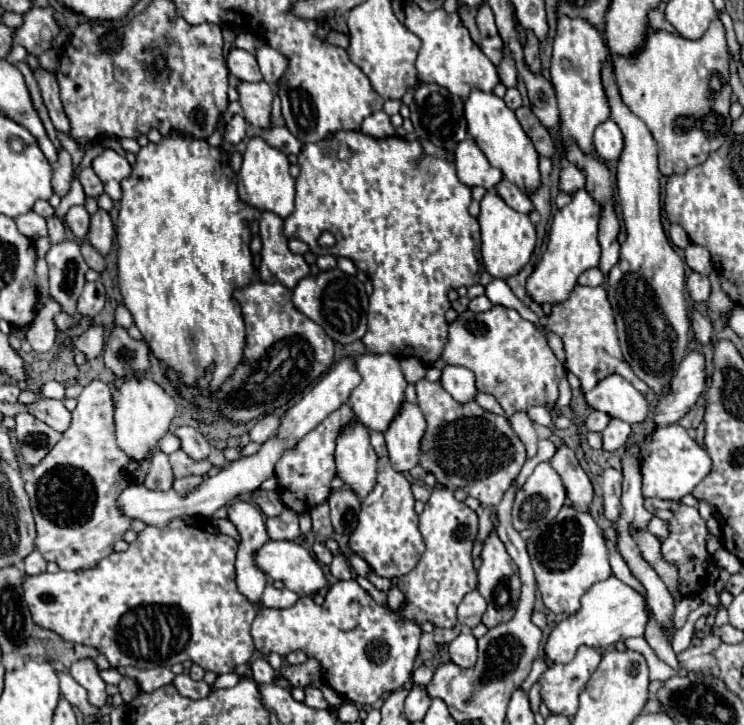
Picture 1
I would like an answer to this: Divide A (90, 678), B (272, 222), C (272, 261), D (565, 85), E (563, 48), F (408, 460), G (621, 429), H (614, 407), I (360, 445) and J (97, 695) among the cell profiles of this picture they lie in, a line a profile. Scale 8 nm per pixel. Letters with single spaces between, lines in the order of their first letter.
A J
B C
D E
F
G
H
I

